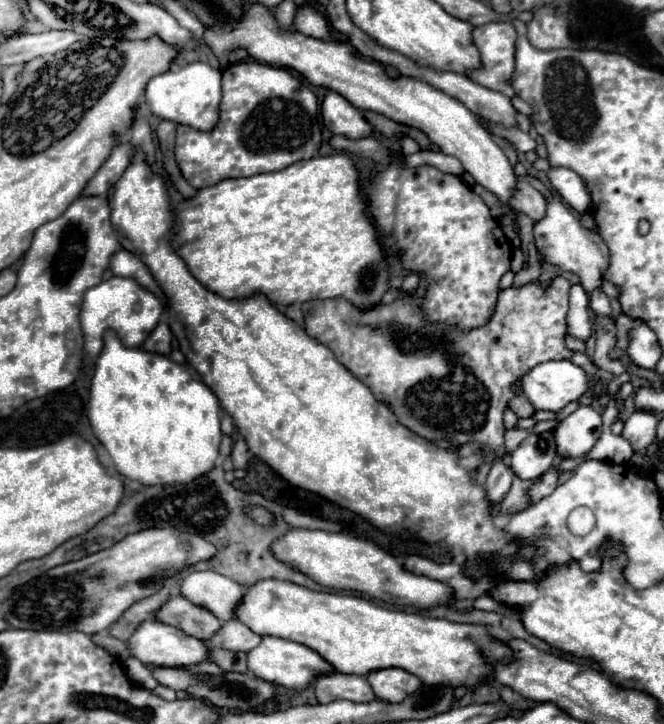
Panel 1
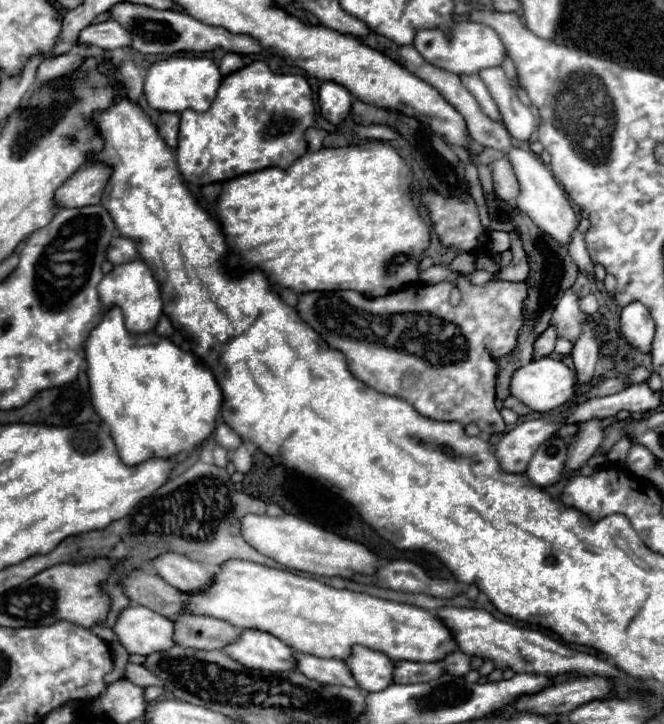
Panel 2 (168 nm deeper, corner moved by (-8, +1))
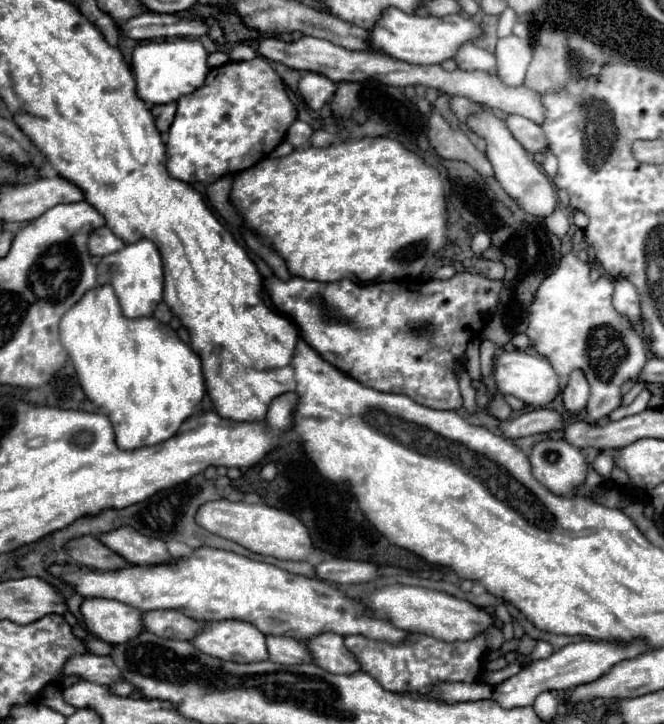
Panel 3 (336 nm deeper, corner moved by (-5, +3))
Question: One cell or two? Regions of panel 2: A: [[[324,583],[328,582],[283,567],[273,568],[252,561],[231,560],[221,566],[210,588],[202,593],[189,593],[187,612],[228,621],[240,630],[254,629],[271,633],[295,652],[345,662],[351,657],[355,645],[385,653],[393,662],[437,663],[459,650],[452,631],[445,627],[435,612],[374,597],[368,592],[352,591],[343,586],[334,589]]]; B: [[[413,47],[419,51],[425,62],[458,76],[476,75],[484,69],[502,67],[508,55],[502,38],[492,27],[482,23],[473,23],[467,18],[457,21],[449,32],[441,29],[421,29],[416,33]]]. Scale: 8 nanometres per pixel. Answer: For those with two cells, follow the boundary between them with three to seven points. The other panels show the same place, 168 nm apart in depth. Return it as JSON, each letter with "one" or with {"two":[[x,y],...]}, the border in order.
{"A":"one","B":"one"}

